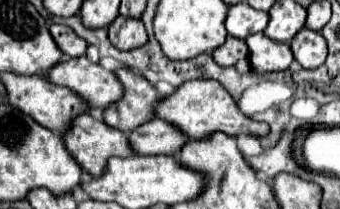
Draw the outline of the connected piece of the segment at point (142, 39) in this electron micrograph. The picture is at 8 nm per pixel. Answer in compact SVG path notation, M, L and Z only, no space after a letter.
M118 16L110 28L108 28L108 38L114 48L118 50L132 50L148 42L148 34L144 30L142 20L138 18L126 18Z

